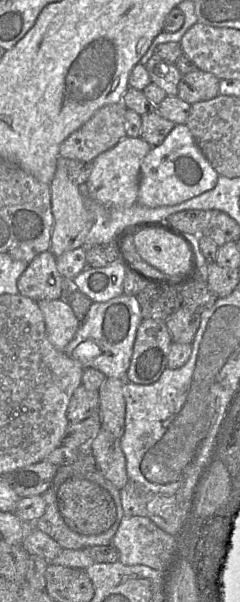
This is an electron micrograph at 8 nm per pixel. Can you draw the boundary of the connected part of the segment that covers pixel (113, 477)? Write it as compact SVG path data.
M100 428L87 447L103 476L116 488L123 488L128 478L120 438Z

